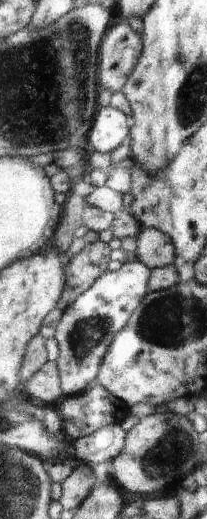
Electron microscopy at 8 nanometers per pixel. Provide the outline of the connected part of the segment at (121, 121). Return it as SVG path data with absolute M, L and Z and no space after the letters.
M112 106L100 107L89 143L100 153L113 153L129 143L132 123L132 117L126 116L122 110Z

